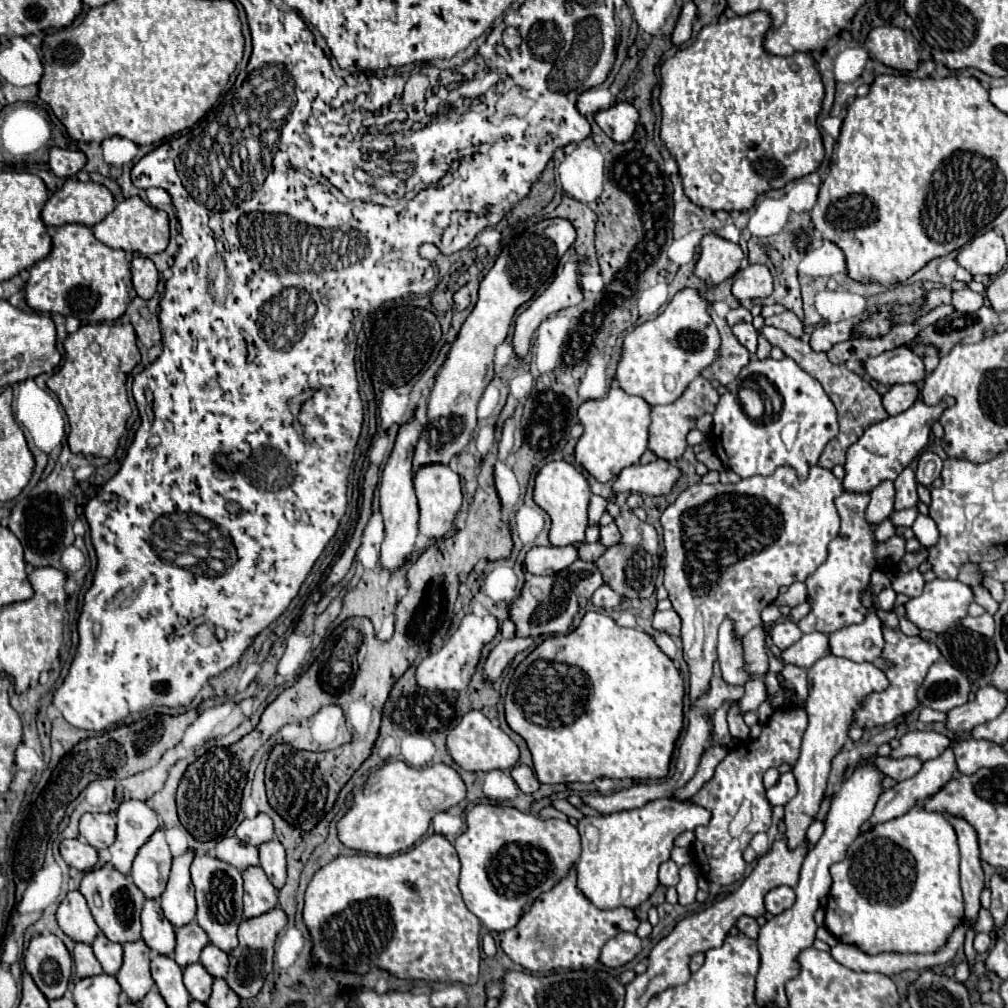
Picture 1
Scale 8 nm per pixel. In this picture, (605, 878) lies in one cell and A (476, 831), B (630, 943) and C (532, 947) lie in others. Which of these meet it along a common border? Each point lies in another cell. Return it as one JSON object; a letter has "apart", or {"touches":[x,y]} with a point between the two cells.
{"A":{"touches":[580,845]},"B":"apart","C":{"touches":[591,900]}}

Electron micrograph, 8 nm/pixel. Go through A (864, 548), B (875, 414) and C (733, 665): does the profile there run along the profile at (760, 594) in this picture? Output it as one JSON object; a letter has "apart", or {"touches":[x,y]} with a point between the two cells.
{"A":{"touches":[832,538]},"B":{"touches":[824,466]},"C":{"touches":[717,634]}}

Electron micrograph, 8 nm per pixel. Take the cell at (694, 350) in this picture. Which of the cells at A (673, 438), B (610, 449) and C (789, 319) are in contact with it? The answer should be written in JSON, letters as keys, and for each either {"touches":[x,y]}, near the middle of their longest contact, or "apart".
{"A":{"touches":[678,396]},"B":{"touches":[632,394]},"C":"apart"}

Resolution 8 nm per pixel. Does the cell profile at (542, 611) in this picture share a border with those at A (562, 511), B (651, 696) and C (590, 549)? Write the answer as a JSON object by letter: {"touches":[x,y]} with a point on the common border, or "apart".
{"A":"apart","B":{"touches":[561,633]},"C":{"touches":[585,560]}}

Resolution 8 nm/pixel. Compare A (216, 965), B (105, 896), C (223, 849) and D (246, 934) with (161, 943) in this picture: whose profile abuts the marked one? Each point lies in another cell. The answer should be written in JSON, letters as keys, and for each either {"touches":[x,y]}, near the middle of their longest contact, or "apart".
{"A":"apart","B":{"touches":[140,918]},"C":"apart","D":"apart"}

